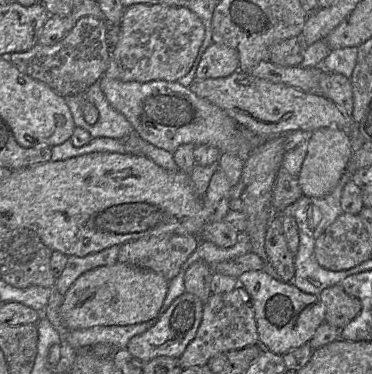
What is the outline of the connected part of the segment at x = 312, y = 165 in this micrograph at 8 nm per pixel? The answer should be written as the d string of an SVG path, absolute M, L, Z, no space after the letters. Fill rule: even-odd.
M320 128L314 131L309 140L307 154L298 175L298 183L303 195L321 198L330 193L345 173L352 153L351 139L347 130Z

